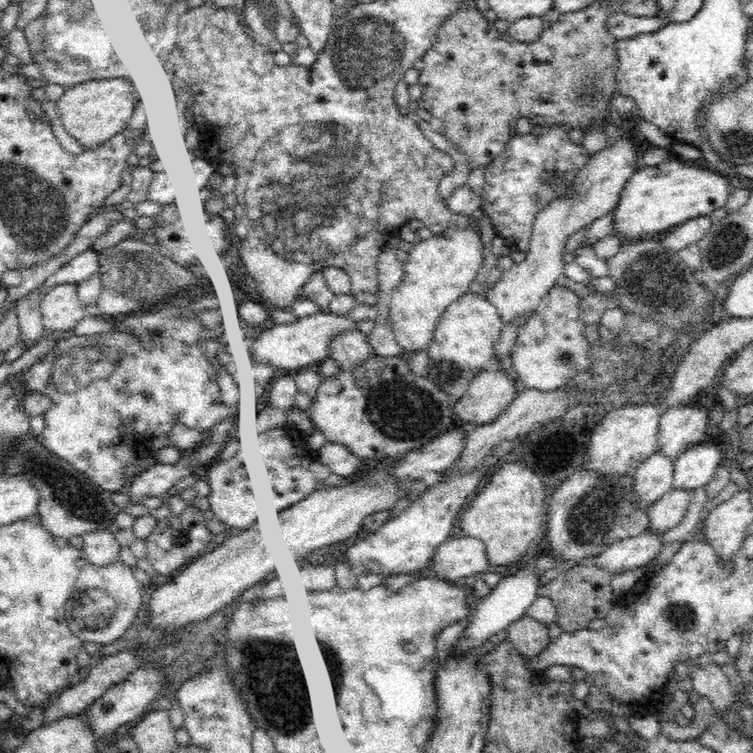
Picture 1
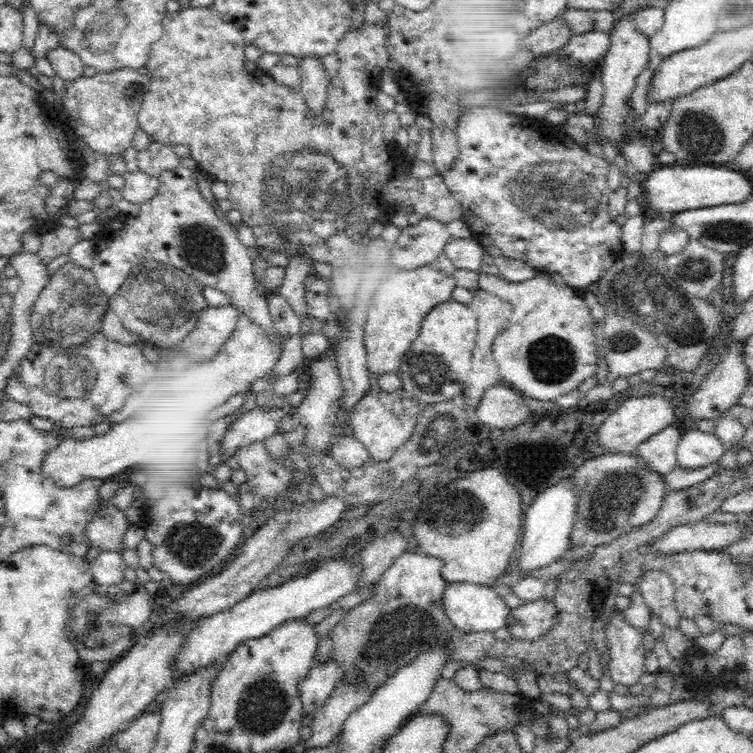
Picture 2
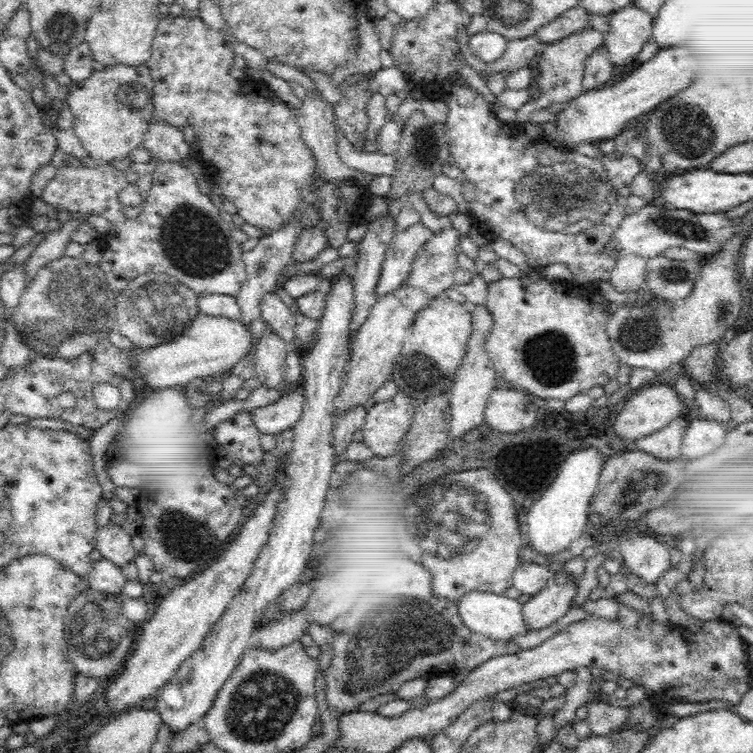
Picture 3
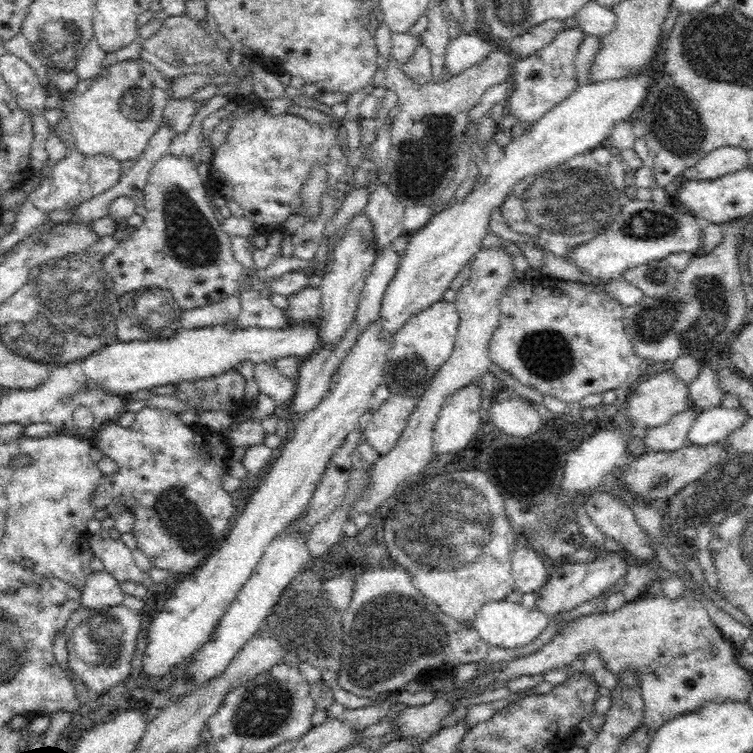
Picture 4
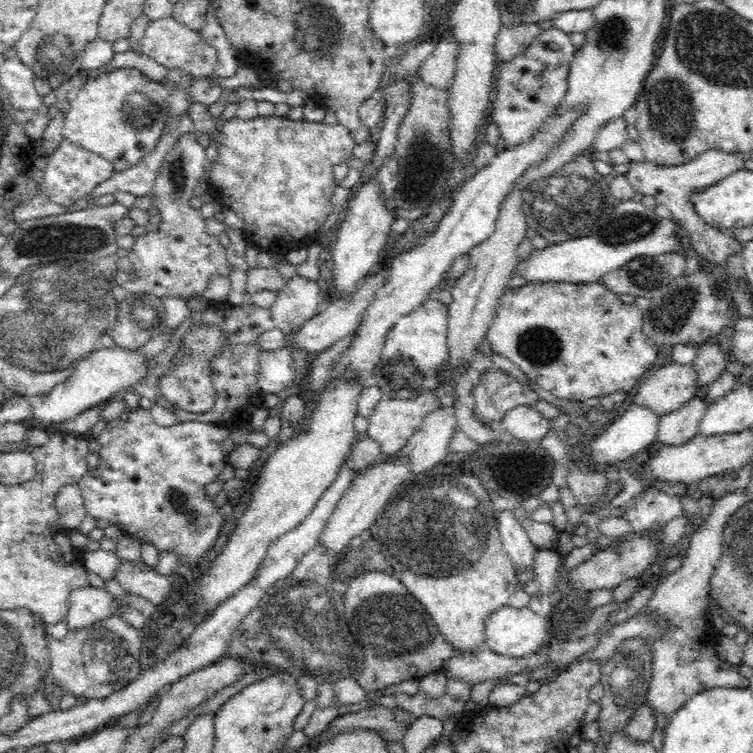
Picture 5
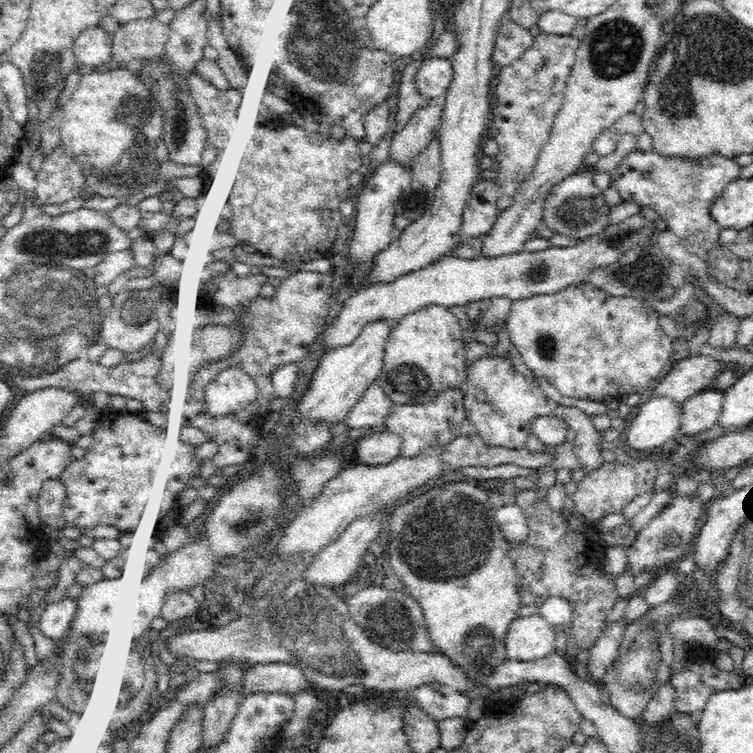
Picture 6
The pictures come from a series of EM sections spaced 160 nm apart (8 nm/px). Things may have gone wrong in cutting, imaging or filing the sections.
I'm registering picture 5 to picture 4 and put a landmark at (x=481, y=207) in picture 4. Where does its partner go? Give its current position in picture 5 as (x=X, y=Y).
(x=481, y=207)

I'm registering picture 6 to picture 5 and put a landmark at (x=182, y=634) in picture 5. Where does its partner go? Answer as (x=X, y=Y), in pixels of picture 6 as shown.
(x=190, y=636)

